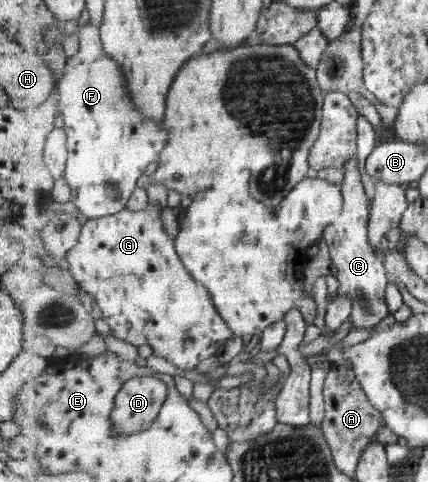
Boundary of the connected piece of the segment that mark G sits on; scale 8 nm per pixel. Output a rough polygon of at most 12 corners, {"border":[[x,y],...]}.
{"border":[[161,205],[84,223],[64,265],[118,339],[182,370],[234,331]]}

